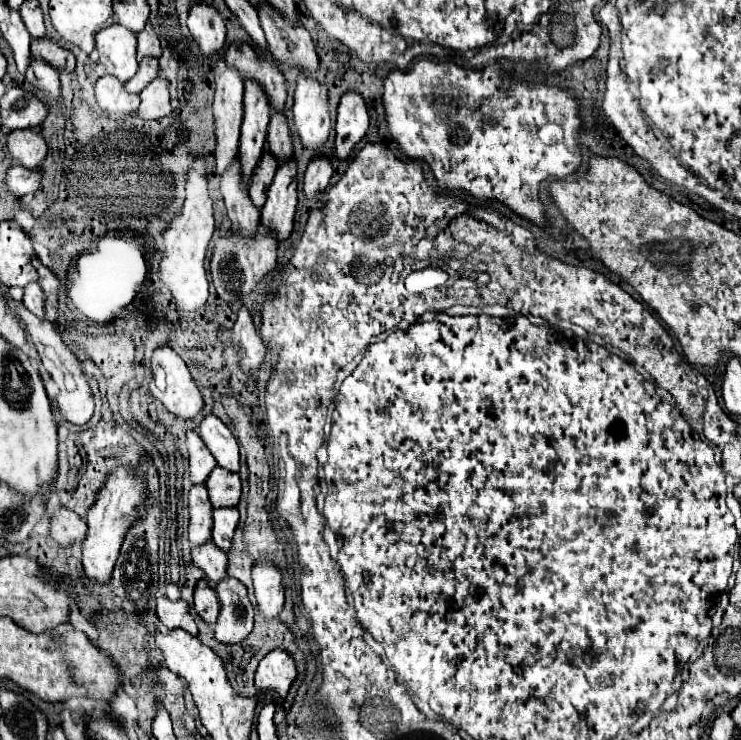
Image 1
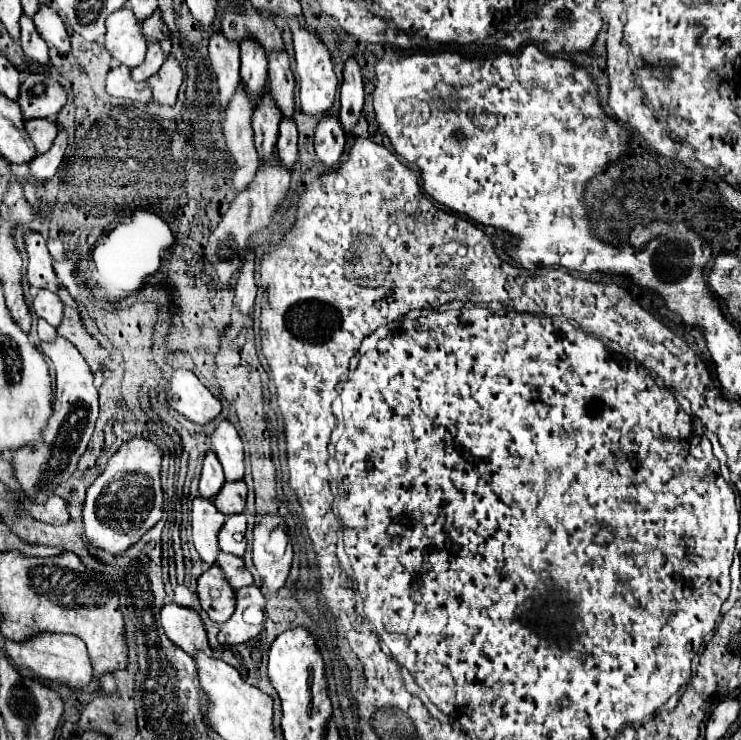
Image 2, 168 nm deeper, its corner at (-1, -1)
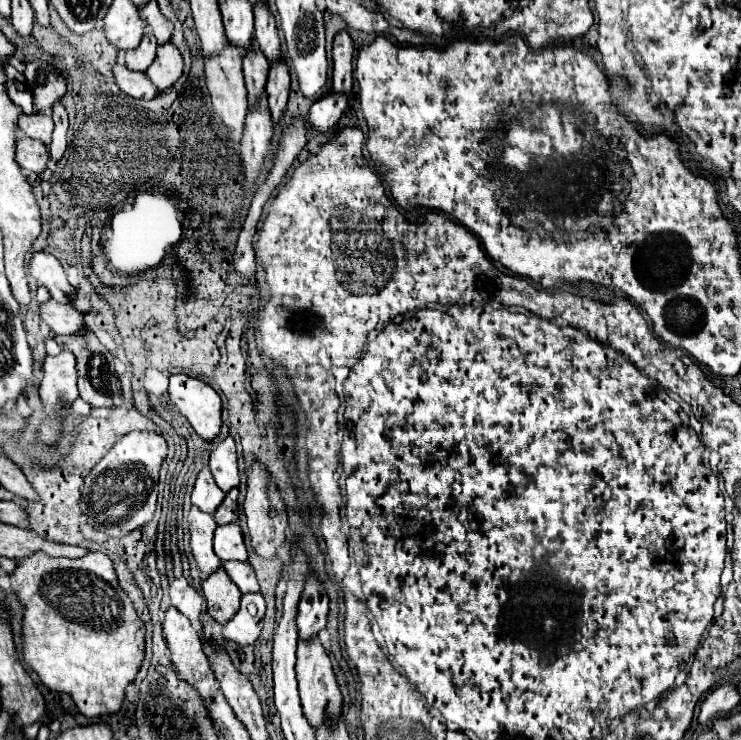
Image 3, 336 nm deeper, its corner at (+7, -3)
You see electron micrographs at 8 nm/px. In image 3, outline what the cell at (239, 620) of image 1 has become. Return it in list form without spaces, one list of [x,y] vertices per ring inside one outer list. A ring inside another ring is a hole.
[[[259,592],[243,594],[239,612],[223,624],[223,638],[235,644],[255,644],[261,632],[261,618],[265,614],[265,600]]]

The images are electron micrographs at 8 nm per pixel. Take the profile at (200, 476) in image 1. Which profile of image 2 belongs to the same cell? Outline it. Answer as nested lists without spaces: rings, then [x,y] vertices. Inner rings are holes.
[[[209,452],[203,462],[199,492],[203,498],[213,500],[217,496],[217,492],[223,488],[223,484],[225,484],[225,478],[223,478],[223,470],[219,470],[219,460],[213,452]]]

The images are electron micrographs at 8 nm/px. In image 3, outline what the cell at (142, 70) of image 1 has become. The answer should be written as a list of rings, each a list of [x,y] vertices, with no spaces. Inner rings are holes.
[[[147,32],[139,44],[139,48],[135,50],[129,50],[125,54],[125,64],[127,68],[135,70],[135,72],[145,72],[151,62],[155,60],[155,52],[157,52],[157,40],[151,32]]]

